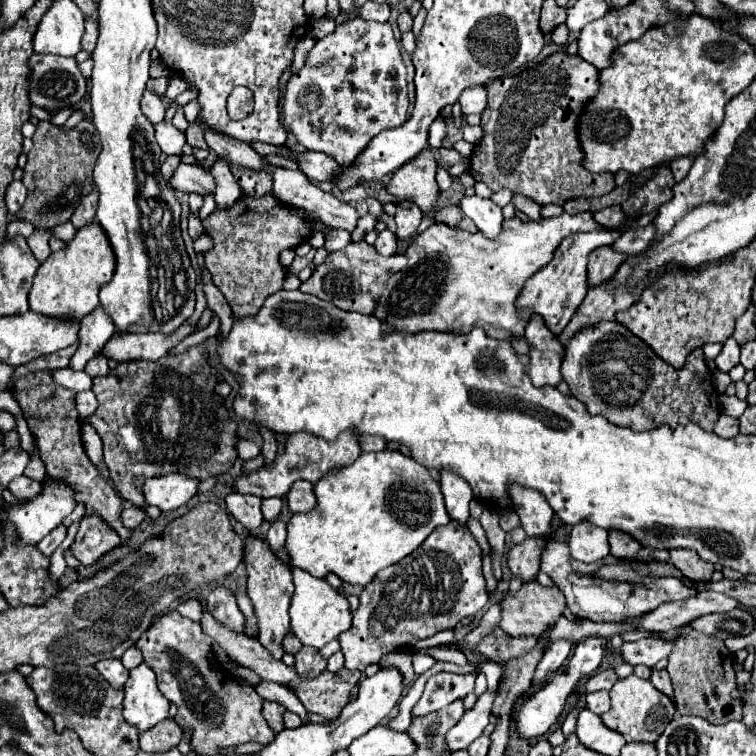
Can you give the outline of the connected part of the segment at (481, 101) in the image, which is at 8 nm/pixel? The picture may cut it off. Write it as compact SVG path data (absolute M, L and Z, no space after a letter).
M483 86L469 88L461 94L459 104L461 104L461 110L465 116L467 114L481 114L485 110L485 104L487 104L487 90Z

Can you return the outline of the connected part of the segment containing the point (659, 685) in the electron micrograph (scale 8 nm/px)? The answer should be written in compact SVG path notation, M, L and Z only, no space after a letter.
M653 668L653 672L651 672L651 682L653 682L653 686L655 686L659 692L667 694L669 698L673 698L673 688L671 688L671 680L669 680L667 670L655 670L655 668Z

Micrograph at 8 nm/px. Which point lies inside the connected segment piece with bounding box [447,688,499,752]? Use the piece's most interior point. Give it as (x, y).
(473, 723)

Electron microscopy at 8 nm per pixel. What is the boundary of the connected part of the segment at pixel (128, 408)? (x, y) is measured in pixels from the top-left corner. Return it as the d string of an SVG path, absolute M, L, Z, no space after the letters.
M199 344L185 354L163 356L155 362L121 362L105 378L93 378L99 408L83 422L89 422L103 440L115 490L137 508L145 508L141 496L145 478L181 472L205 480L229 472L237 460L237 424L229 418L223 400L213 392L217 372L207 364L207 352L203 352L205 346Z

